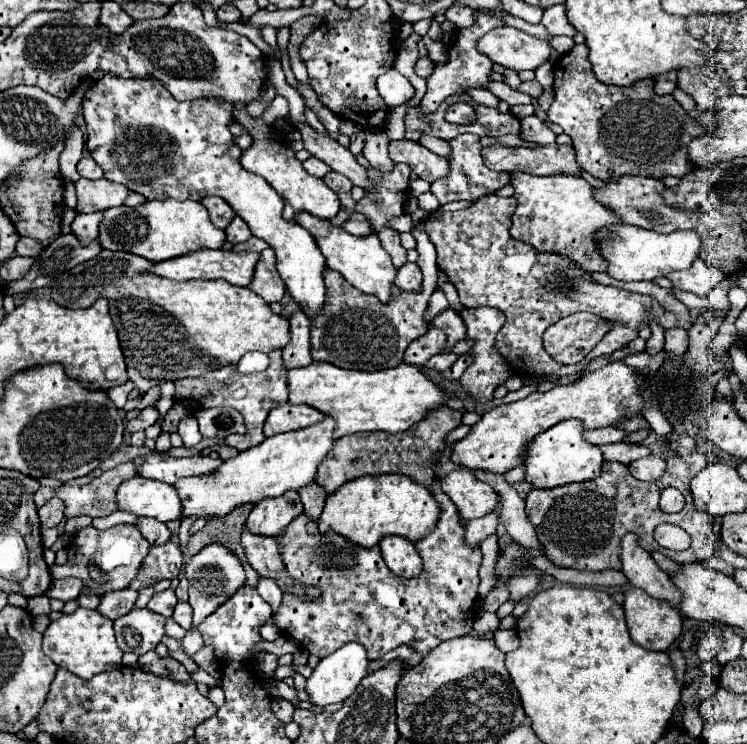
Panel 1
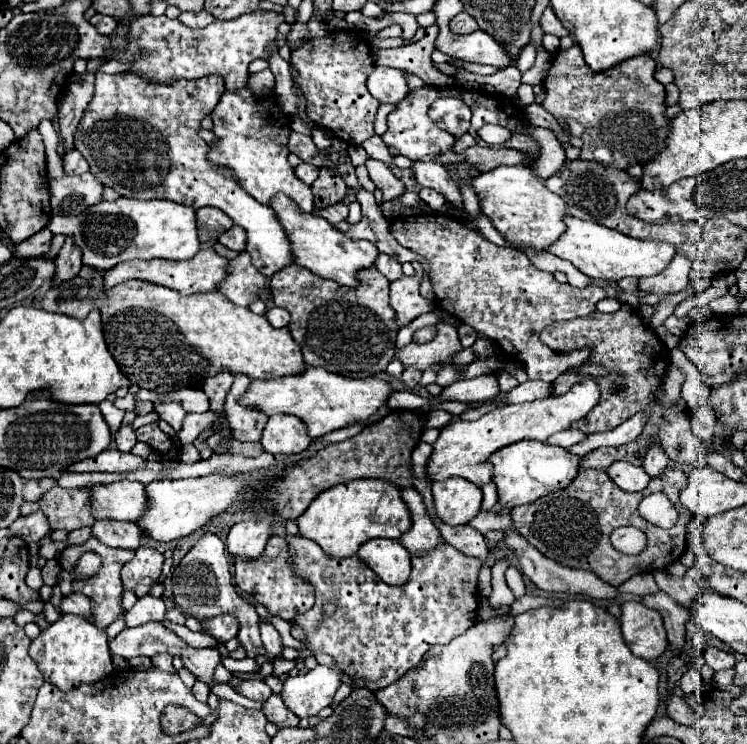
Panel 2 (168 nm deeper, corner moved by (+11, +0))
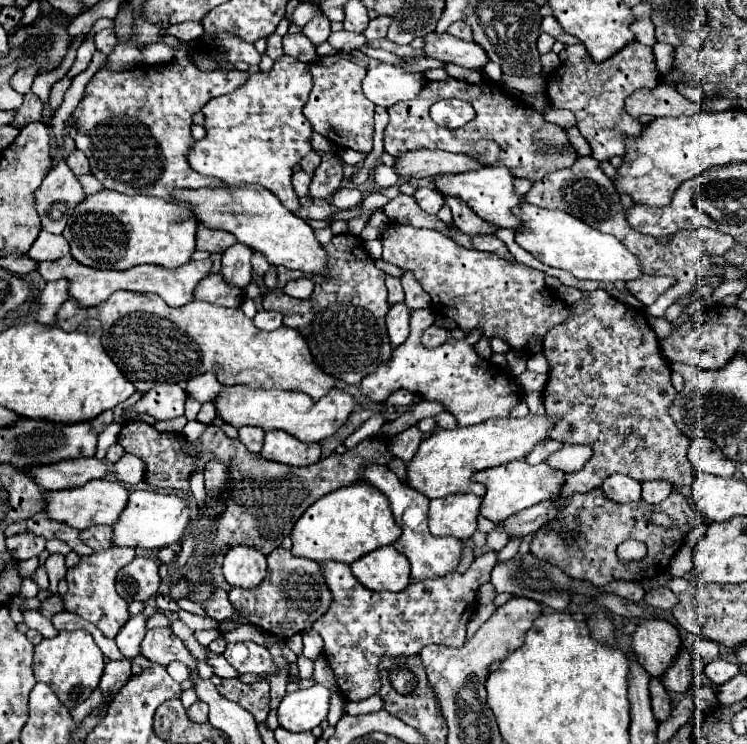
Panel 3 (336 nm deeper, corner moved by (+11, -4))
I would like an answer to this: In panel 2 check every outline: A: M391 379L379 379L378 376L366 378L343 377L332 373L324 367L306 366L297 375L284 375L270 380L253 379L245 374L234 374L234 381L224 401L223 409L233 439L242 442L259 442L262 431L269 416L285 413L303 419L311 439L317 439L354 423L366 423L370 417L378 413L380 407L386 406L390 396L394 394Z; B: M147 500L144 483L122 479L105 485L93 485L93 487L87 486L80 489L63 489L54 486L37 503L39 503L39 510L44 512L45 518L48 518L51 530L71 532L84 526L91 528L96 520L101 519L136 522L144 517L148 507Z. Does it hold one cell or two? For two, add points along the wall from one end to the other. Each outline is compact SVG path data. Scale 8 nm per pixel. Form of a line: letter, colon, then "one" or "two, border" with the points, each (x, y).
A: two, border (253, 379), (239, 402), (259, 408), (268, 416)
B: two, border (93, 487), (90, 493), (90, 503), (93, 516), (96, 519)

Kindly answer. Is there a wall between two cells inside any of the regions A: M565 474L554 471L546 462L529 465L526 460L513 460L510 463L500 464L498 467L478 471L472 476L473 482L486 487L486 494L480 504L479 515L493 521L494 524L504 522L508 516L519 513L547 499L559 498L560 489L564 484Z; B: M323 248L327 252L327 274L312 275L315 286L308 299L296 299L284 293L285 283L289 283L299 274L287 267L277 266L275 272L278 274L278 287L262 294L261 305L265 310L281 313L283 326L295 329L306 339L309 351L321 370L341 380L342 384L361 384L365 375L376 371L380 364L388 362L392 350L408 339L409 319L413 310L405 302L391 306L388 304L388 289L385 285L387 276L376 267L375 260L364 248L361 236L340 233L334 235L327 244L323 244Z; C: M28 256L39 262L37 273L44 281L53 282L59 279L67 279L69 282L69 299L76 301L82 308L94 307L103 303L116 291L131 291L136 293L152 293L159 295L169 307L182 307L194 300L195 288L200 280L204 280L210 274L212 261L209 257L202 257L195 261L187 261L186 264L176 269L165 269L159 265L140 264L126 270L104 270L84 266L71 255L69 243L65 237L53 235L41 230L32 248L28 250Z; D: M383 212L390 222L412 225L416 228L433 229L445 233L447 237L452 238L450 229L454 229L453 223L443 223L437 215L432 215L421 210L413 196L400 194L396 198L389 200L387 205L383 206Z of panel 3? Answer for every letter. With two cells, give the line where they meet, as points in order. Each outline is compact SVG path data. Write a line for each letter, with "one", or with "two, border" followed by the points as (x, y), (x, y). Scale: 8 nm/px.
A: one
B: two, border (390, 306), (385, 314), (384, 324), (388, 342), (392, 349)
C: two, border (70, 254), (68, 253), (55, 260), (39, 262)
D: one

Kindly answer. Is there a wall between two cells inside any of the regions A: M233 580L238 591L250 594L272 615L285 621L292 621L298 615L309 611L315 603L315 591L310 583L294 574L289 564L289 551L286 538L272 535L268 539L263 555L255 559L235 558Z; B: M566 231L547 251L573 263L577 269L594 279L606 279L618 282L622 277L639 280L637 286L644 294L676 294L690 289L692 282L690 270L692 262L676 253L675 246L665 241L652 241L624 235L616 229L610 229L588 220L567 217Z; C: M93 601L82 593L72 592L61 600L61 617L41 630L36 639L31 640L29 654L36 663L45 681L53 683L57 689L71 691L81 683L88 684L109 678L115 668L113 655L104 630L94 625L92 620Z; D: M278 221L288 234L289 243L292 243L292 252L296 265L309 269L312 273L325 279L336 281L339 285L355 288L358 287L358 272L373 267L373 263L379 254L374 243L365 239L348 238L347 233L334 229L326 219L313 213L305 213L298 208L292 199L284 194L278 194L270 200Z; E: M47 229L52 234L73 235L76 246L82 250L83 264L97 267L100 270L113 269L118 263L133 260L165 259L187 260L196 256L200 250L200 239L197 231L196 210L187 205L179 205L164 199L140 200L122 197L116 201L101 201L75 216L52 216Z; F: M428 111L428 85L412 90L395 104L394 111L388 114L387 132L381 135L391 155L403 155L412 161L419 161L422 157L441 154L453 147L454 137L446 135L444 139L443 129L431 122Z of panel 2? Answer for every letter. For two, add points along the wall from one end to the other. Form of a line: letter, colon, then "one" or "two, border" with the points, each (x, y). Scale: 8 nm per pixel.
A: one
B: two, border (676, 253), (660, 272), (641, 276), (638, 279)
C: two, border (61, 614), (77, 614), (83, 618), (91, 619)
D: one
E: one
F: one

